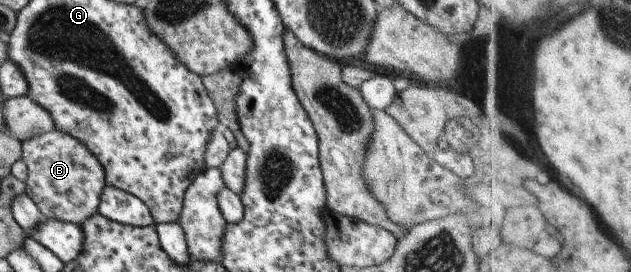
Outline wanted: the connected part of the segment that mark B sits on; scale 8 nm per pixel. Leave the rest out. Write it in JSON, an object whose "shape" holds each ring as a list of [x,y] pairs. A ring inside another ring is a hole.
{"shape":[[[51,130],[21,142],[21,157],[27,168],[27,177],[24,181],[24,193],[33,201],[41,215],[47,219],[56,219],[60,222],[80,224],[84,219],[97,213],[98,199],[104,186],[104,171],[95,156],[87,148],[74,140],[70,135]]]}

